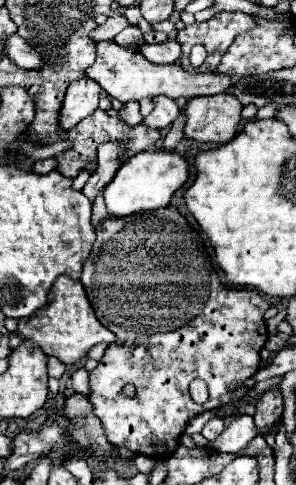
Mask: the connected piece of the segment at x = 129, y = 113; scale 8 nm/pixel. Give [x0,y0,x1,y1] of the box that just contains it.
[119,102,143,126]

